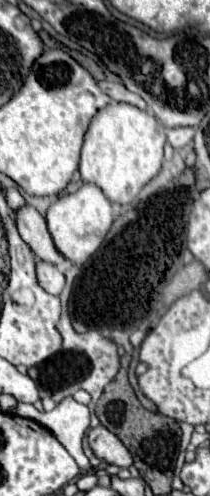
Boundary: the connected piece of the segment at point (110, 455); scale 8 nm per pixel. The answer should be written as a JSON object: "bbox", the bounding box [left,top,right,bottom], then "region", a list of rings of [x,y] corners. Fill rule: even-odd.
{"bbox":[89,426,133,468],"region":[[[97,426],[89,430],[89,444],[95,452],[95,456],[99,456],[101,460],[115,464],[115,466],[125,466],[129,468],[133,464],[131,460],[131,452],[127,450],[127,446],[107,428]]]}

